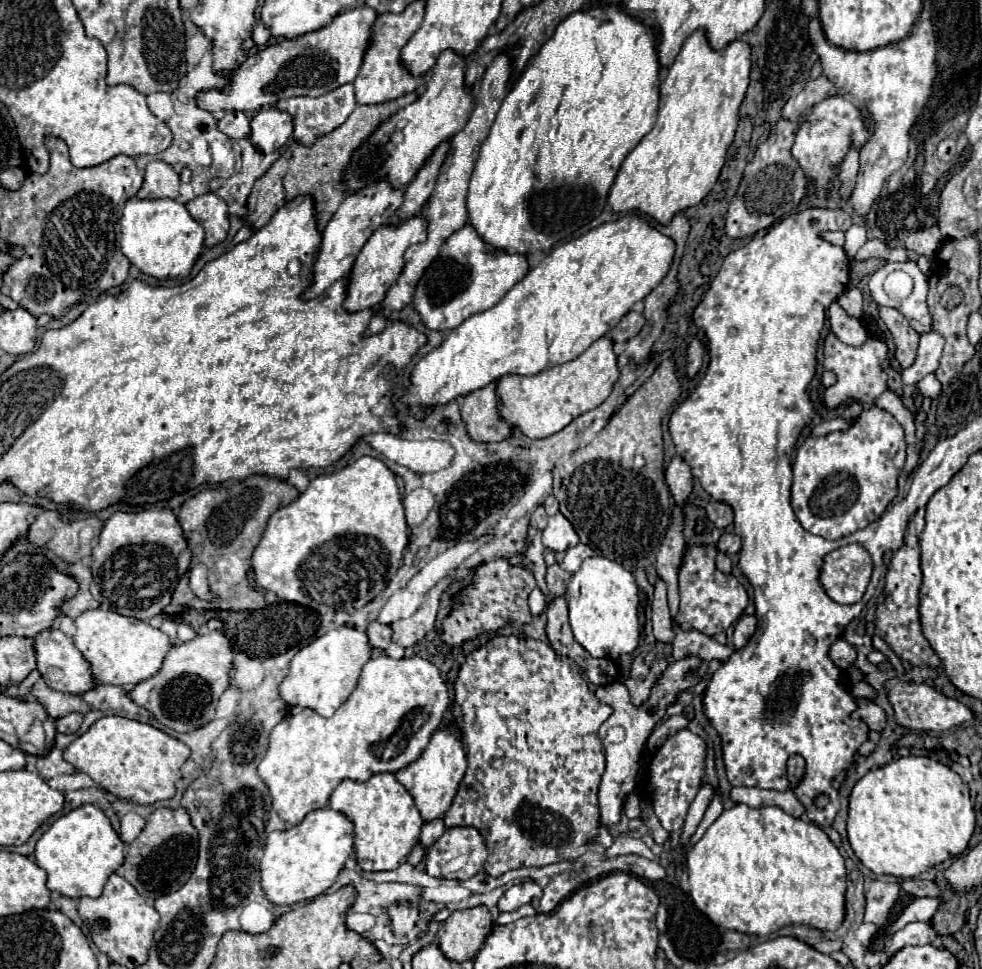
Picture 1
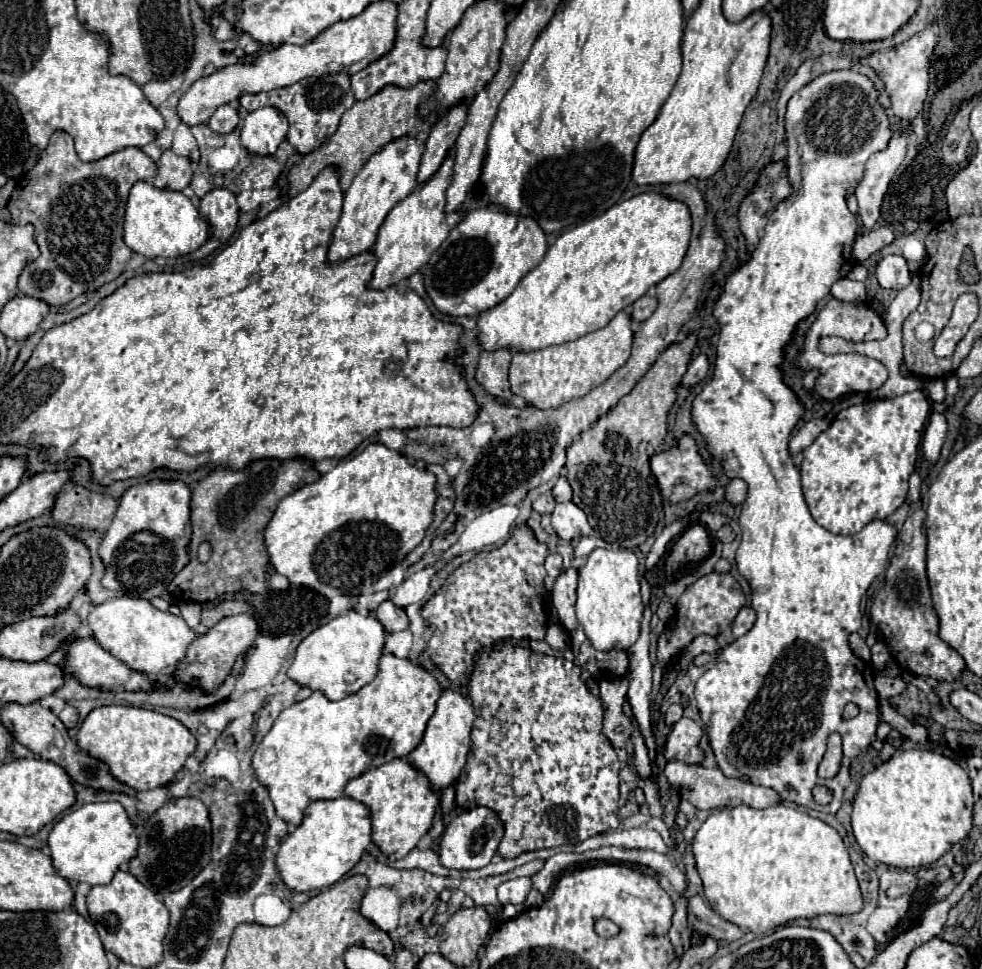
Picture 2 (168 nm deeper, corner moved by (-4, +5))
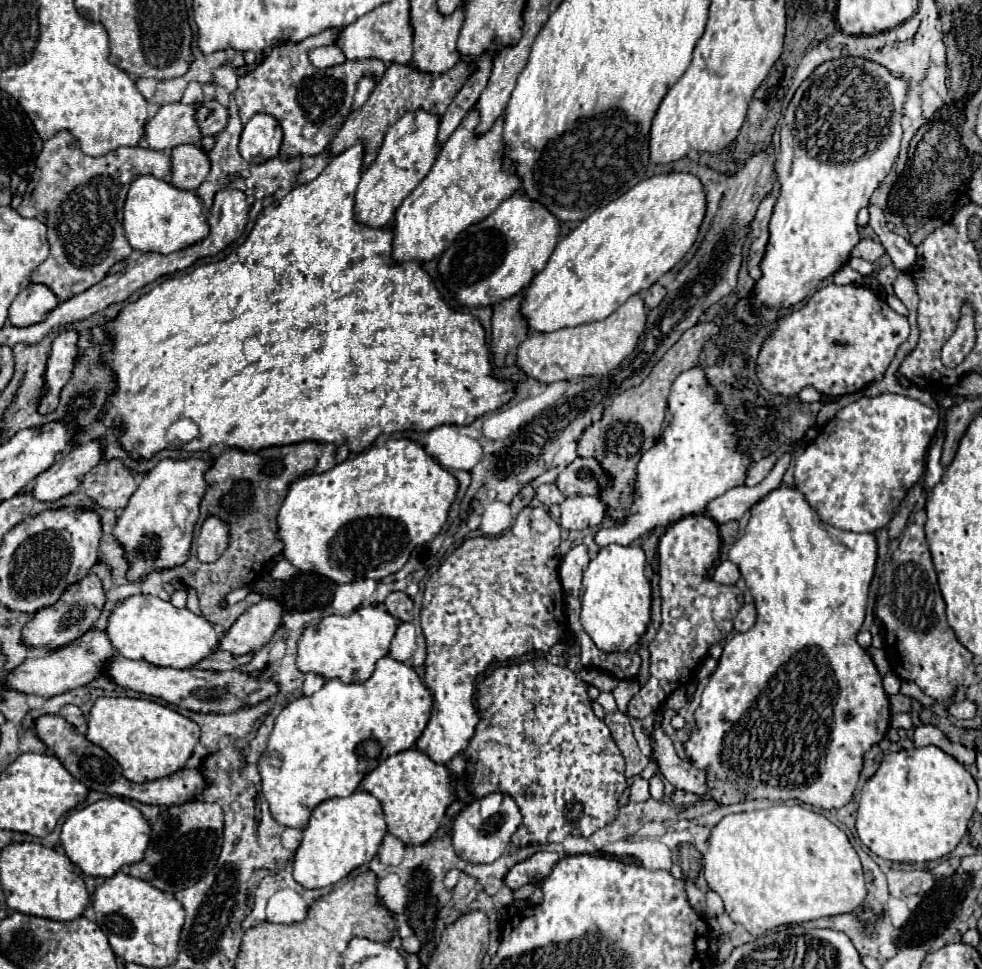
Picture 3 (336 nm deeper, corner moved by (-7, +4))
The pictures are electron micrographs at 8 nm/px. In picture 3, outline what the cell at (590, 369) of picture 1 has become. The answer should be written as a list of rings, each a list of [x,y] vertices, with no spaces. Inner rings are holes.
[[[634,294],[608,318],[580,324],[576,328],[560,328],[556,332],[530,332],[518,348],[516,364],[532,378],[552,384],[558,380],[578,380],[582,376],[602,376],[616,368],[636,346],[646,324],[644,300]]]

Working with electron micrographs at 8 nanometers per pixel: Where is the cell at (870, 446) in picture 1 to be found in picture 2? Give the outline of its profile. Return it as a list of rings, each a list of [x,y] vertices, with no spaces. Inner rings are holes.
[[[921,391],[885,401],[867,401],[841,411],[831,427],[803,451],[801,485],[813,519],[837,535],[853,535],[873,519],[887,519],[907,497],[907,479],[915,469],[917,445],[921,441],[929,411],[929,401]]]

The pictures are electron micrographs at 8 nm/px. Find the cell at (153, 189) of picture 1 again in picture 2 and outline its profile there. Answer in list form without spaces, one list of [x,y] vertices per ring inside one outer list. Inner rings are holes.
[[[163,151],[157,163],[157,175],[153,179],[153,185],[159,189],[181,191],[189,185],[191,175],[193,175],[193,169],[187,157],[179,157],[173,151]]]

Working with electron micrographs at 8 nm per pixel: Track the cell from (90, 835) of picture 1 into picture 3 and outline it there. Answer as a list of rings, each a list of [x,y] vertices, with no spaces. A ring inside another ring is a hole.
[[[112,796],[72,812],[62,826],[60,840],[66,856],[86,876],[110,878],[122,866],[130,866],[144,858],[144,852],[150,842],[150,824],[142,816],[142,812],[134,808],[130,802],[118,796]]]

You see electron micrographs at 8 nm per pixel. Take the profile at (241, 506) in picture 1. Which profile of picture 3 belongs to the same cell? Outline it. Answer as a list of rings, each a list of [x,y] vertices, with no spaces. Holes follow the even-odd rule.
[[[298,442],[288,446],[270,446],[258,452],[244,452],[238,448],[224,450],[214,466],[206,472],[208,490],[200,504],[200,518],[194,528],[194,536],[198,536],[202,522],[206,516],[216,514],[224,522],[230,524],[230,550],[222,554],[220,560],[212,564],[204,564],[196,560],[196,546],[192,546],[190,558],[176,568],[168,568],[168,572],[160,572],[164,582],[172,578],[180,578],[186,586],[198,590],[202,616],[210,622],[220,620],[220,626],[228,630],[238,614],[230,614],[224,596],[236,588],[250,584],[264,568],[264,562],[276,558],[282,552],[282,542],[278,538],[278,510],[288,494],[290,484],[306,472],[326,472],[336,464],[336,446],[320,444],[320,442]]]

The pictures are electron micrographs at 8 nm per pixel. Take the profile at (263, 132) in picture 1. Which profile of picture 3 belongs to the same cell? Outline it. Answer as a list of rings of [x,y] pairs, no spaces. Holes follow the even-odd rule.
[[[256,114],[244,126],[240,138],[240,156],[250,164],[276,158],[282,144],[282,128],[276,118],[268,114]]]

